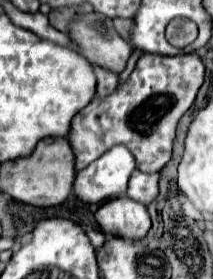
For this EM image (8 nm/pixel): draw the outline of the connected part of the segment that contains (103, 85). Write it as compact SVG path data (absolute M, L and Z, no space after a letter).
M94 67L94 73L96 73L96 79L98 79L96 97L110 95L116 89L116 85L118 85L118 75L110 73L110 71L104 71L102 67Z

